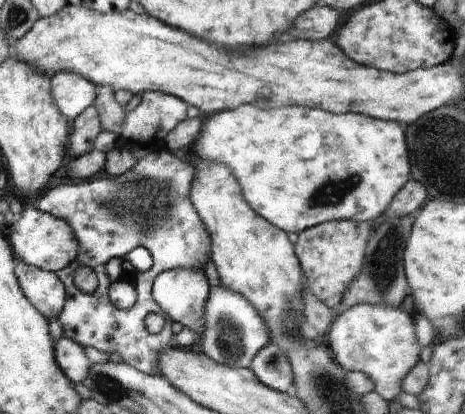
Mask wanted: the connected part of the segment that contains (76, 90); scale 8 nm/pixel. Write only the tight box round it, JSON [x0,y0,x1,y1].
[51,72,97,121]

